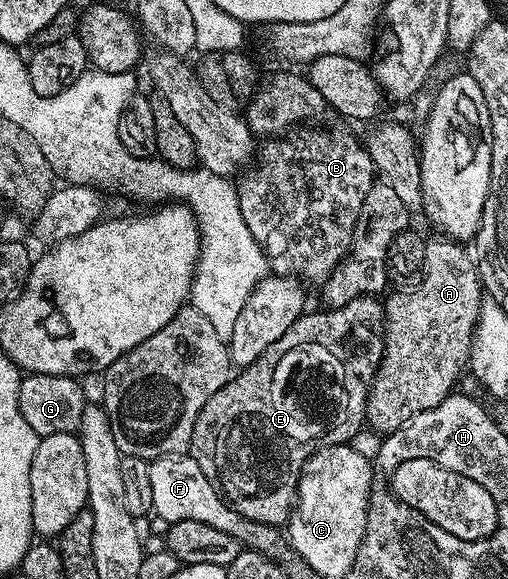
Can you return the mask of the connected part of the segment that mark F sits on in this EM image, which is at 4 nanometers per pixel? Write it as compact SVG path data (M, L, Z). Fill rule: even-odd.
M191 454L155 459L148 465L148 473L152 489L152 508L159 520L167 524L183 519L202 521L214 529L222 529L222 533L234 537L245 548L269 557L275 556L275 551L280 547L276 540L277 528L267 527L265 523L255 523L253 519L244 519L234 508L228 506L228 500L216 490L206 473L202 473L198 461Z

